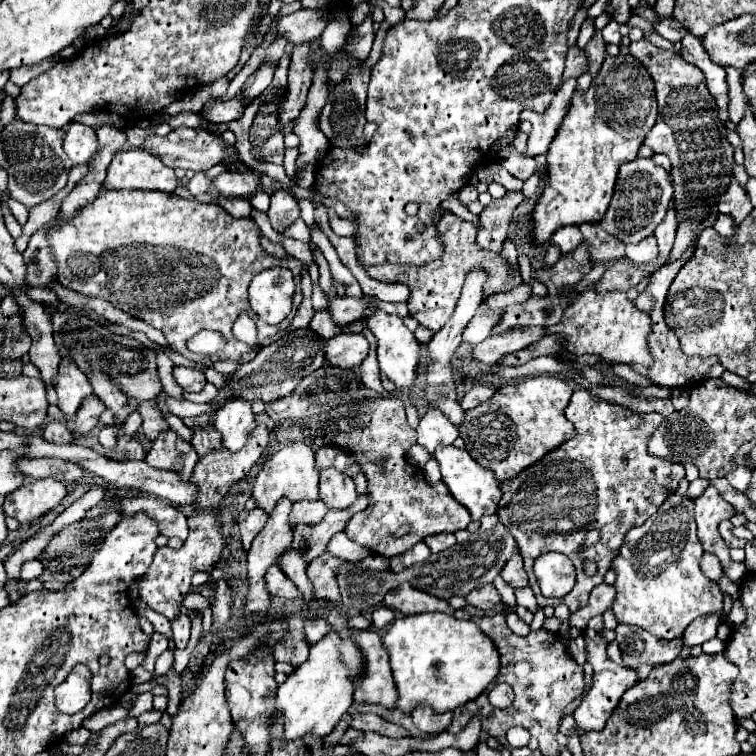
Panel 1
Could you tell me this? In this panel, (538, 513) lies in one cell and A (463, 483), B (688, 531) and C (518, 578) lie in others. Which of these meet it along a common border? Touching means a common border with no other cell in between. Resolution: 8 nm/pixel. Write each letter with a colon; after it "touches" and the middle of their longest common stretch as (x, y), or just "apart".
A: touches (501, 497)
B: touches (638, 526)
C: touches (525, 568)

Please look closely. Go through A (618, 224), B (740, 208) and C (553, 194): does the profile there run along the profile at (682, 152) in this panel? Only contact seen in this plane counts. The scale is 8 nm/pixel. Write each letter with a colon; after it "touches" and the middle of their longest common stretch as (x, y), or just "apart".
A: touches (672, 187)
B: touches (723, 194)
C: touches (653, 89)

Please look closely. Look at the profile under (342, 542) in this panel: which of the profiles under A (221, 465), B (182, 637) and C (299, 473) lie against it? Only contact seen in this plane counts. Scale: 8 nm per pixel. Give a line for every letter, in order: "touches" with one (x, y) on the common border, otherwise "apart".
A: apart
B: apart
C: apart

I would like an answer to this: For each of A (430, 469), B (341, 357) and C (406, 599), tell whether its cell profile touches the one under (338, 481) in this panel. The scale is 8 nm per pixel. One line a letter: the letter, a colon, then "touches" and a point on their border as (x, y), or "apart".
A: apart
B: apart
C: apart

